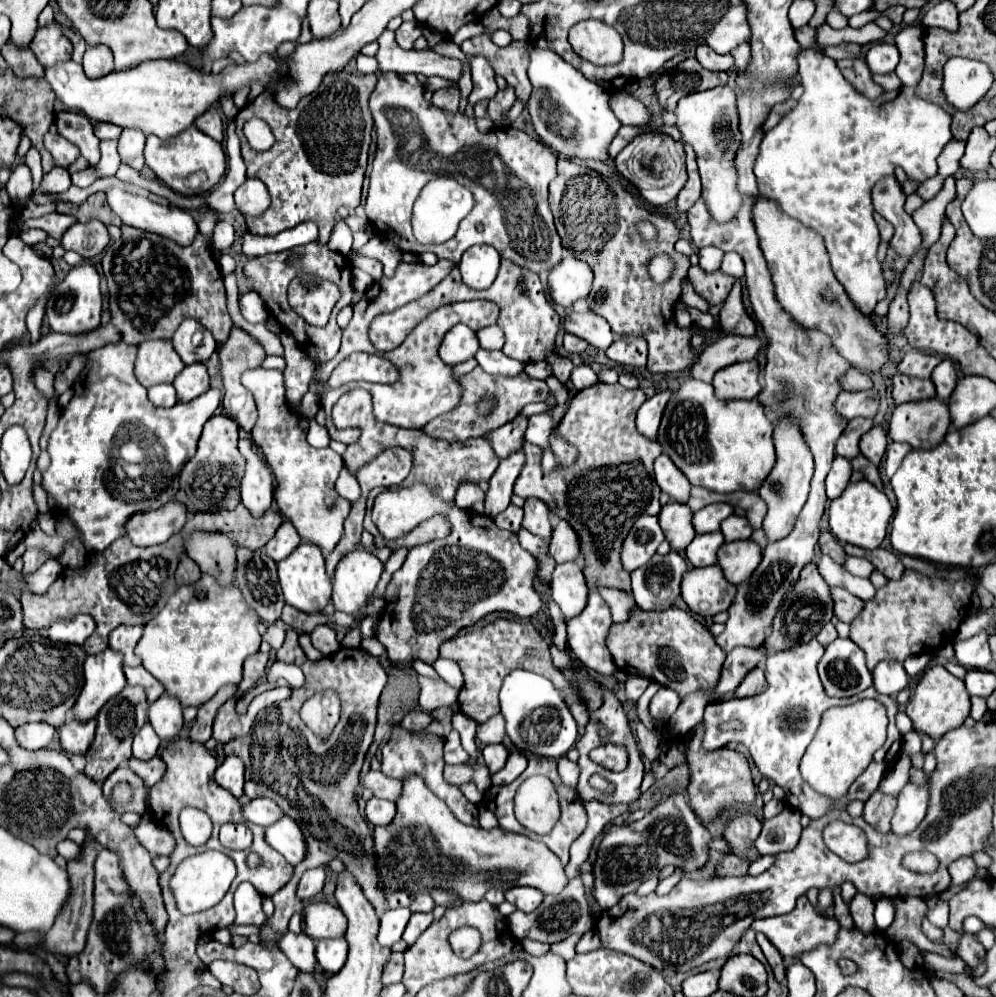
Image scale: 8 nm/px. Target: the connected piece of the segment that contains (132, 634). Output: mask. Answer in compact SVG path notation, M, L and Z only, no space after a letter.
M120 625L110 633L110 649L124 655L124 665L138 667L138 665L142 665L142 661L134 655L134 647L136 647L140 637L142 637L140 625L134 625L134 627Z

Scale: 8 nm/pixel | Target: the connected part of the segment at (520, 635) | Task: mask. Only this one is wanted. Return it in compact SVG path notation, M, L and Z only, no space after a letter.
M498 619L480 631L470 631L466 635L456 635L444 641L440 645L440 655L446 655L448 659L454 659L460 665L464 675L464 687L460 689L460 695L458 695L458 707L464 715L468 715L470 719L478 723L484 723L486 719L490 719L492 715L500 711L498 691L502 687L504 677L514 669L526 669L526 671L534 671L538 675L548 677L554 683L554 687L560 691L560 695L564 697L578 727L584 727L588 723L588 713L584 705L580 705L570 683L554 667L550 651L548 651L548 643L542 639L542 635L536 631L536 627L530 621Z

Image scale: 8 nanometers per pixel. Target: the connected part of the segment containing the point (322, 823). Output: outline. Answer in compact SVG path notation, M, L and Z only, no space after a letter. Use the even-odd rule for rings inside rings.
M288 629L286 641L276 657L278 661L296 663L306 673L306 685L302 689L292 689L290 699L280 701L272 709L262 709L260 717L254 723L254 729L246 737L224 745L226 755L238 755L246 765L244 793L250 799L274 799L288 813L288 817L296 819L308 841L308 855L296 867L292 881L272 897L276 911L260 927L262 945L276 945L276 941L280 941L280 937L288 931L288 919L292 917L292 913L300 913L304 909L304 903L296 897L296 885L302 873L308 867L328 865L332 857L338 857L348 867L368 901L376 907L378 915L384 913L386 905L384 895L378 887L380 877L374 871L372 829L366 825L358 811L356 787L360 783L366 751L374 739L378 697L388 677L378 657L360 647L340 649L334 655L310 661L298 645L298 633L294 629ZM328 689L334 689L338 693L342 713L332 735L328 739L320 739L300 719L300 707L308 697Z

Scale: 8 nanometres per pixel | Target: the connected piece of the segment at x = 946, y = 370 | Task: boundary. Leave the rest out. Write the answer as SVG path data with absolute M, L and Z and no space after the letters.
M946 357L946 359L934 369L934 373L932 373L932 383L936 385L938 399L946 401L946 399L952 395L952 391L954 391L954 387L956 387L956 381L958 381L958 377L956 377L954 363Z

